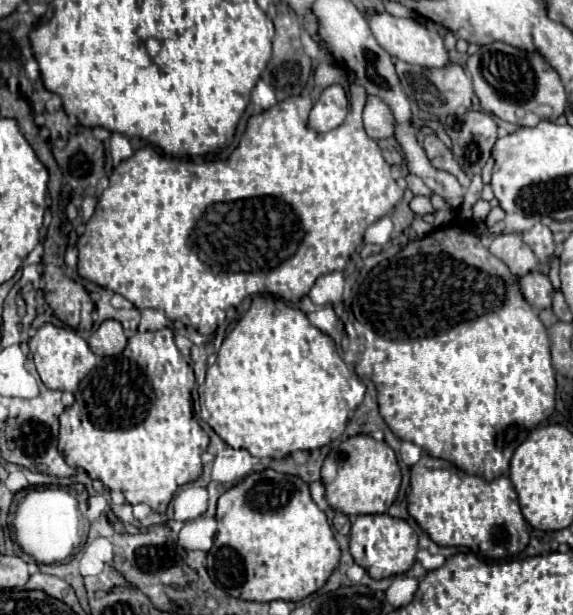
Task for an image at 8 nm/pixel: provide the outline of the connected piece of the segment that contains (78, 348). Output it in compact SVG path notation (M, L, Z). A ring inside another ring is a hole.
M44 324L38 328L38 332L30 338L30 352L44 386L50 390L76 392L80 380L96 366L96 356L90 350L88 342L76 330L58 328L54 324Z

